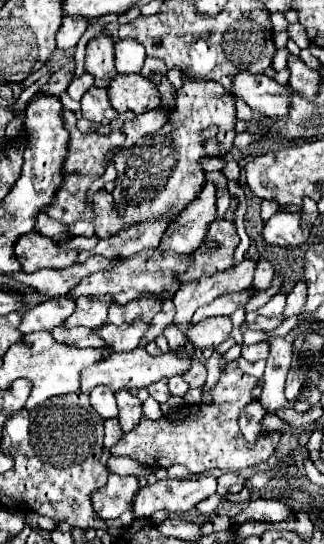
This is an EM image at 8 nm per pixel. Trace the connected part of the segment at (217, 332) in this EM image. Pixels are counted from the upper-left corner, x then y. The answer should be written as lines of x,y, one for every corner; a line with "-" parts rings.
208,317
206,321
194,325
194,329
188,329
186,335
198,349
204,347
216,349
222,341
230,337
230,331
232,331
230,317

